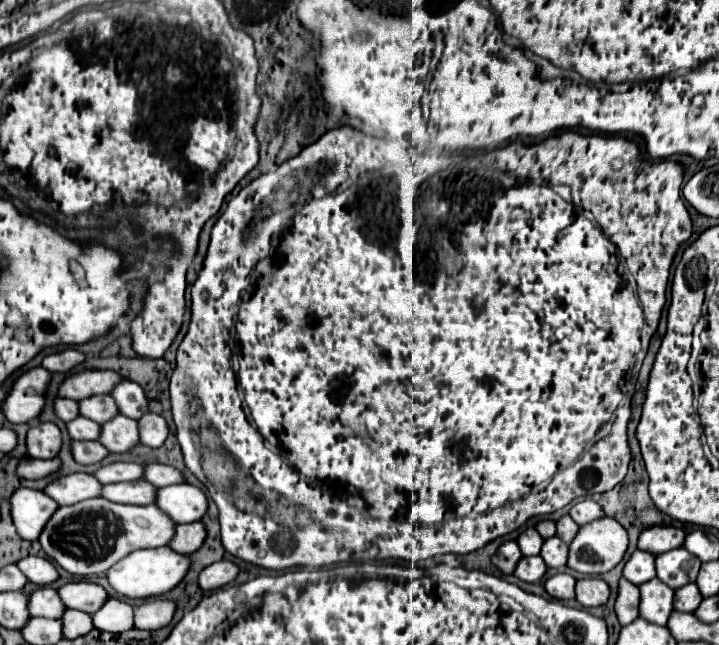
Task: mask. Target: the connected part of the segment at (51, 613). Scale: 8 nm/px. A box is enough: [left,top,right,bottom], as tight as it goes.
[28,586,66,618]

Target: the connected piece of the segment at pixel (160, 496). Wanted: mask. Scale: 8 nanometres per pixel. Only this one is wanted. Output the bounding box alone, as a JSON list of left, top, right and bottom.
[156,484,208,524]

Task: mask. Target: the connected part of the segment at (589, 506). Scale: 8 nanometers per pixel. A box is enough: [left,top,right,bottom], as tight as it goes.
[568,500,604,526]

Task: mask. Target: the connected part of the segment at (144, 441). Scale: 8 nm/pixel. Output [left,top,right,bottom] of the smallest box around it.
[138,412,168,448]

